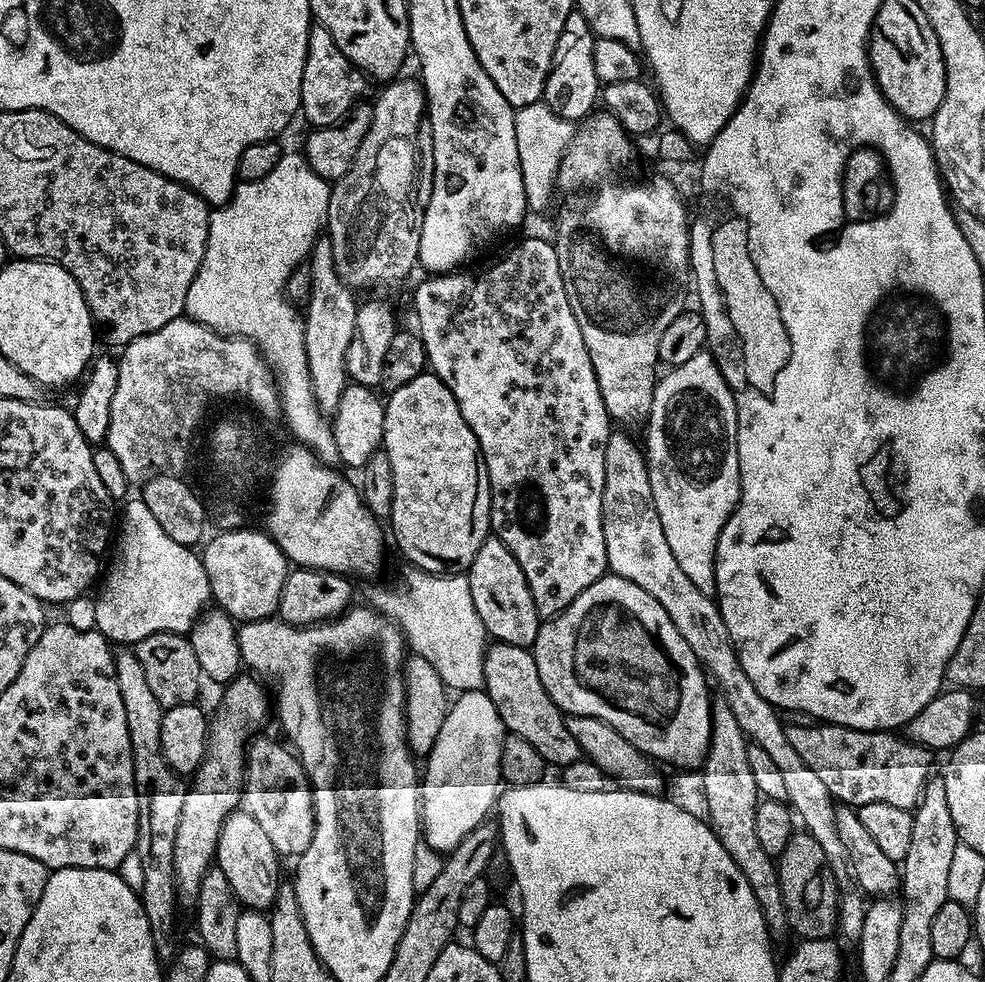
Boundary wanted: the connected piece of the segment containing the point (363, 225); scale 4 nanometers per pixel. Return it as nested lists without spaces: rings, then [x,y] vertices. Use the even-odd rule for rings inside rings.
[[[393,79],[385,83],[380,97],[372,104],[372,121],[354,162],[342,178],[331,185],[330,206],[326,221],[326,239],[332,243],[334,266],[342,282],[353,290],[368,288],[371,284],[388,284],[400,280],[417,267],[420,255],[420,223],[424,220],[424,209],[416,190],[416,135],[420,132],[420,120],[426,116],[426,97],[421,81]]]

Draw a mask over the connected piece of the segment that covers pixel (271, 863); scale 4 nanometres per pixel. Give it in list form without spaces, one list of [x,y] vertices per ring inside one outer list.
[[[246,810],[234,811],[225,818],[221,833],[218,834],[214,864],[222,870],[222,874],[226,874],[230,890],[234,890],[236,899],[245,909],[271,909],[282,883],[282,858],[274,850],[274,845],[263,832],[261,824]]]

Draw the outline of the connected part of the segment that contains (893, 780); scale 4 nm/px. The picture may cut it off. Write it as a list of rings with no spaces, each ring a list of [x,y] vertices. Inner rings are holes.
[[[823,722],[789,724],[786,729],[790,738],[790,746],[794,746],[794,751],[802,757],[802,762],[806,762],[806,766],[810,766],[810,770],[814,770],[814,774],[818,774],[818,778],[822,778],[822,782],[826,785],[826,790],[830,790],[833,800],[857,810],[870,802],[886,802],[890,806],[915,809],[916,803],[922,798],[922,790],[926,786],[928,777],[934,772],[932,749],[923,748],[920,744],[913,744],[911,740],[892,730],[863,732],[857,728]]]

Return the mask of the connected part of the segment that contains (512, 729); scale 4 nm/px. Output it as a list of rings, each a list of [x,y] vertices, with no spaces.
[[[489,643],[484,653],[484,687],[498,718],[502,718],[505,729],[518,738],[526,738],[538,754],[542,754],[545,765],[563,766],[581,759],[582,753],[574,734],[566,730],[566,716],[560,707],[546,694],[542,678],[538,678],[538,662],[534,662],[531,651],[513,644]]]

